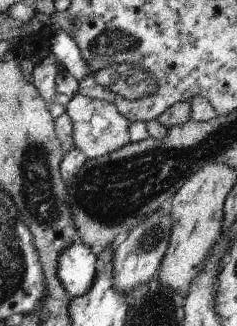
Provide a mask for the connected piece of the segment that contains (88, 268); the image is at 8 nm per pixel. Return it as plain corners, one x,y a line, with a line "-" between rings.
78,235
72,244
58,256
58,280
70,298
84,296
98,273
96,250
86,246

